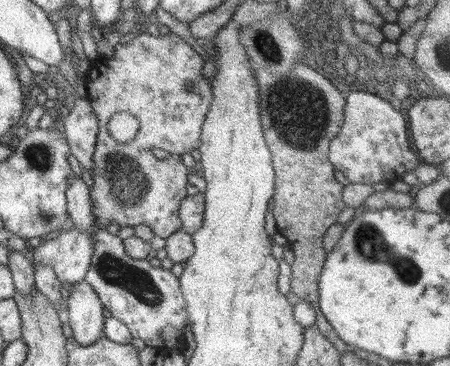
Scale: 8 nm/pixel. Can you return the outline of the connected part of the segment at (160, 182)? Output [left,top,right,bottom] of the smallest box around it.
[85,29,213,239]

